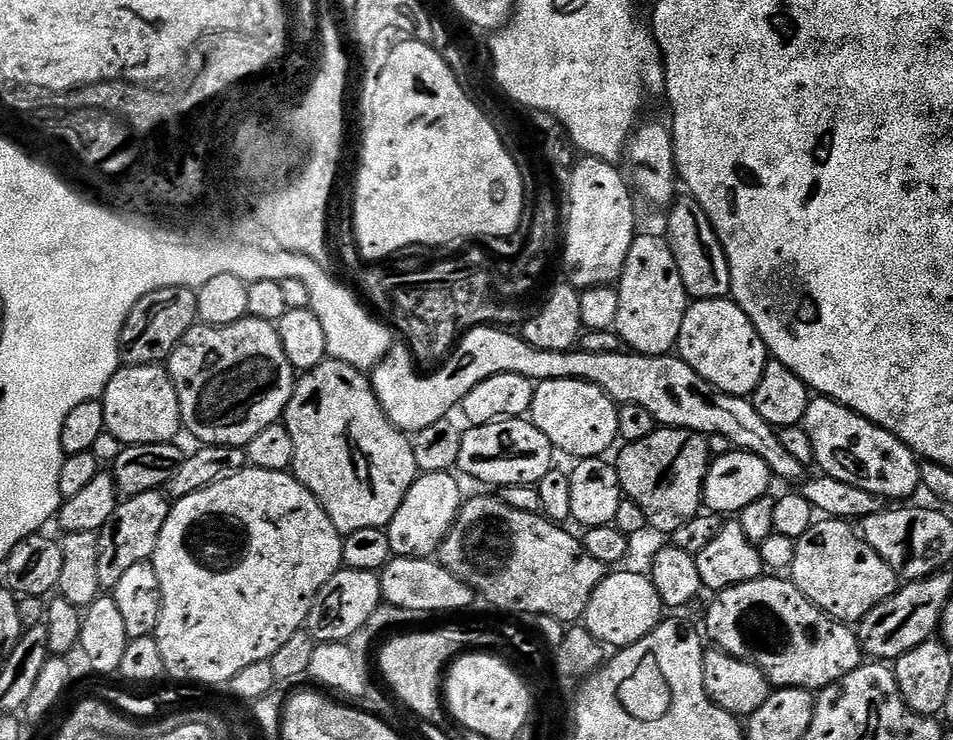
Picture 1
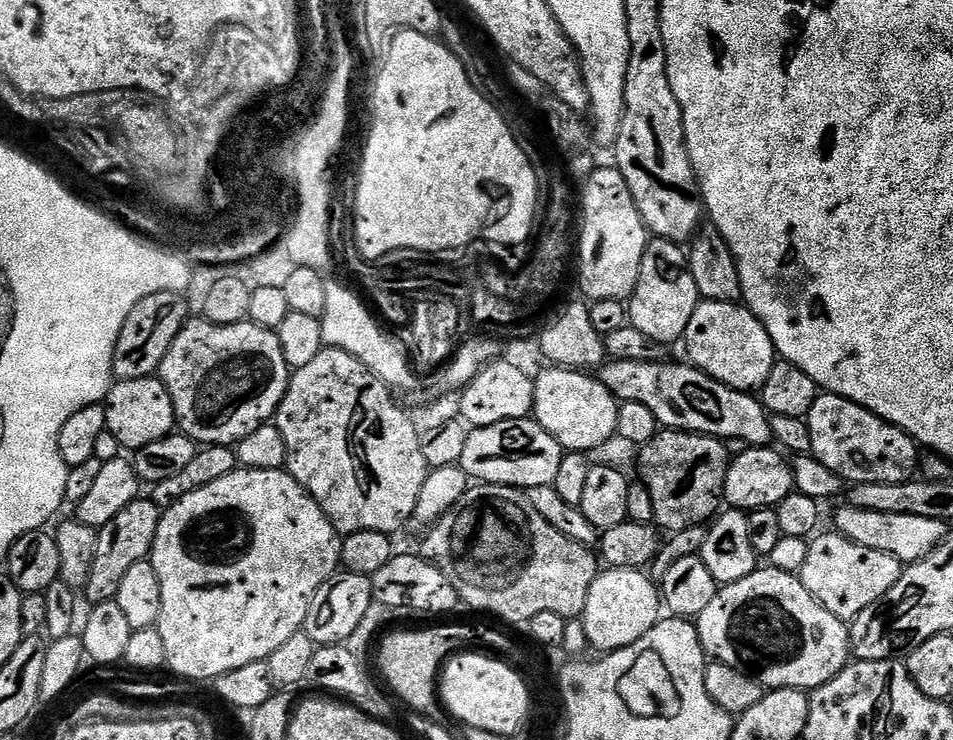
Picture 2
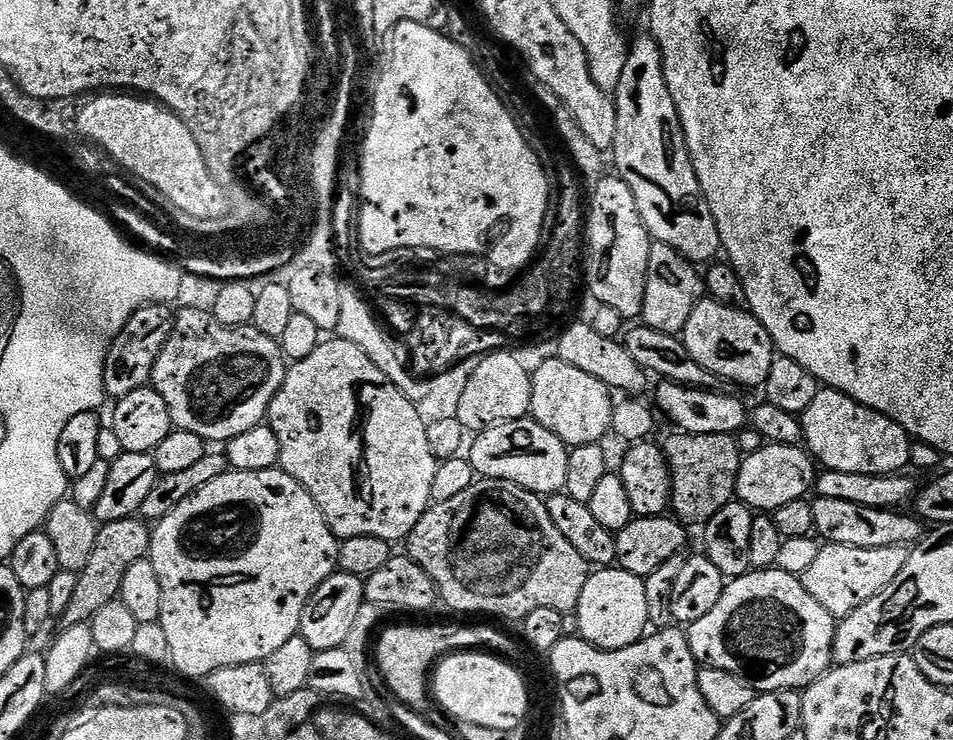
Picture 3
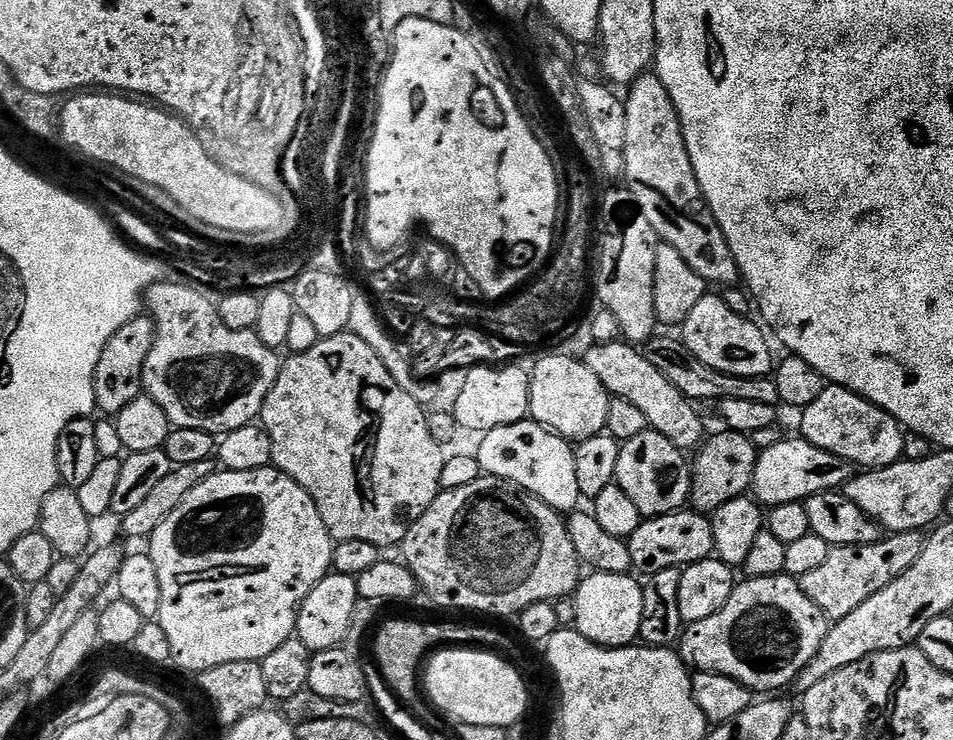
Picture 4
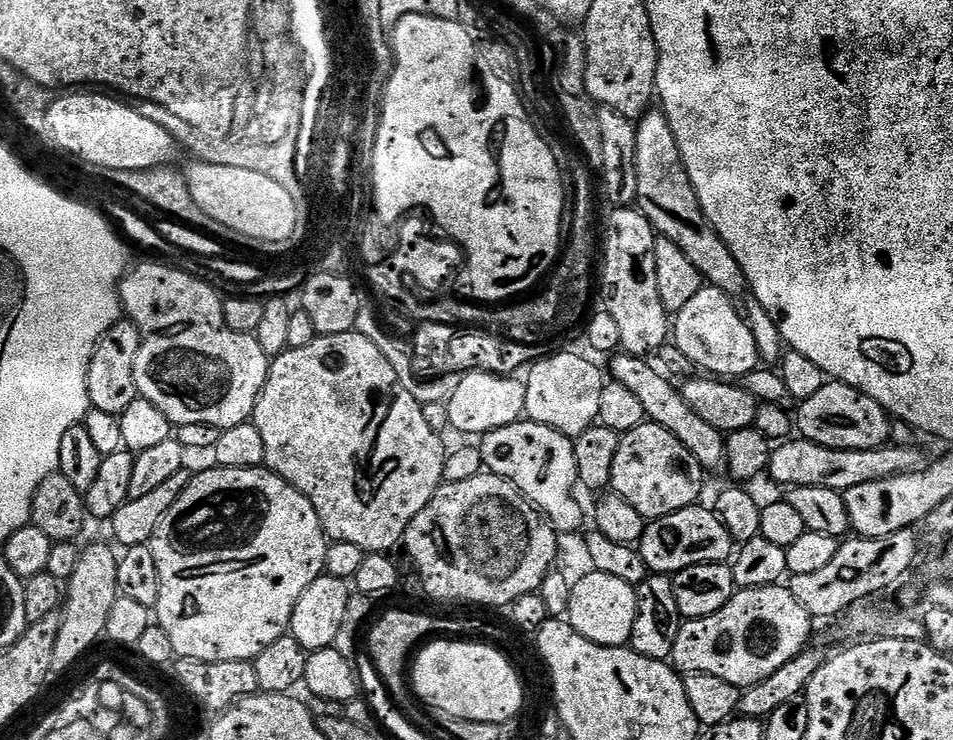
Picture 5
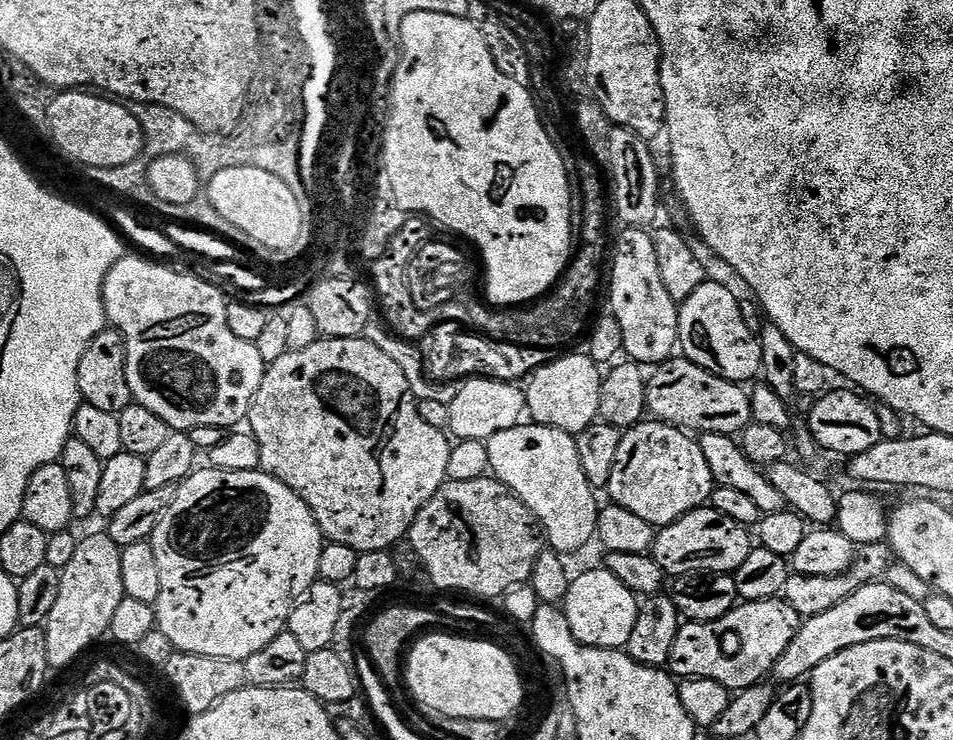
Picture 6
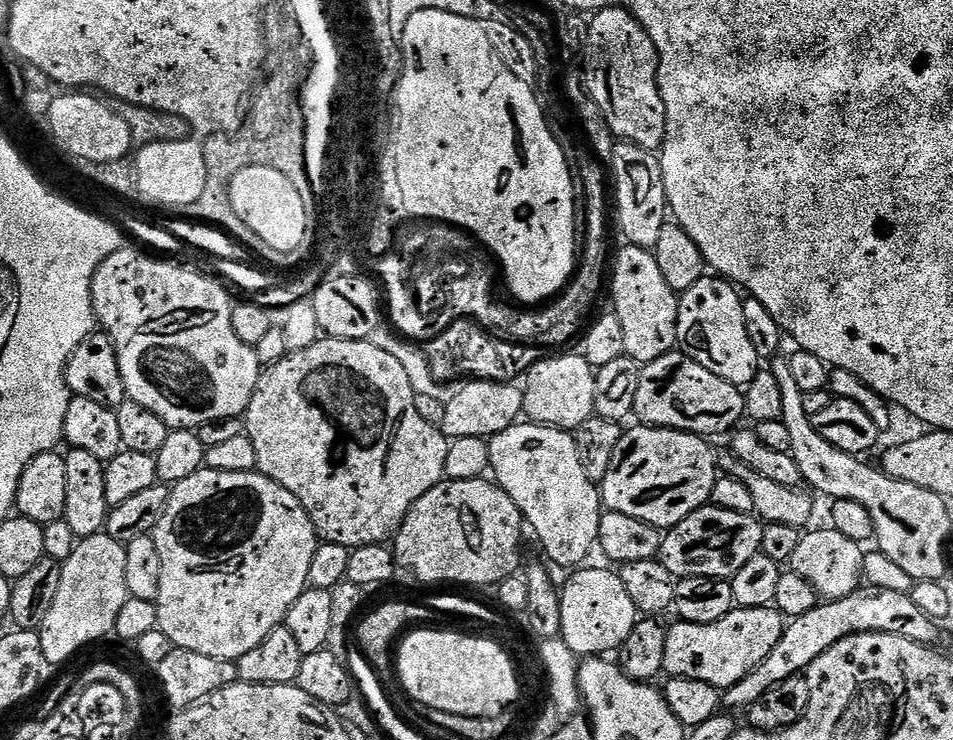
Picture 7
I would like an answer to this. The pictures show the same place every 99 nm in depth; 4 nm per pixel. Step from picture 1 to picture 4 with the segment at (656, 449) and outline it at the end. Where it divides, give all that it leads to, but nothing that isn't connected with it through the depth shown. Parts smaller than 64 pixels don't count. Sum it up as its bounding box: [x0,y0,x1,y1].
[691,430,757,514]

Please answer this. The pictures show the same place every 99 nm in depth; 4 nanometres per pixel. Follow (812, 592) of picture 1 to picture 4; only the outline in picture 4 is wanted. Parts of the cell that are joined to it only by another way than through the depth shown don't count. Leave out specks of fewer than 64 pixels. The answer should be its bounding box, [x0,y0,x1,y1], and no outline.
[798,531,926,622]

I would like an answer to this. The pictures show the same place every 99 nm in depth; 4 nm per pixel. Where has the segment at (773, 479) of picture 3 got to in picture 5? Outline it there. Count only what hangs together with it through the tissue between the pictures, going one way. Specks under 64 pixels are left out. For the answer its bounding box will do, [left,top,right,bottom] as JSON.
[767,438,922,494]

